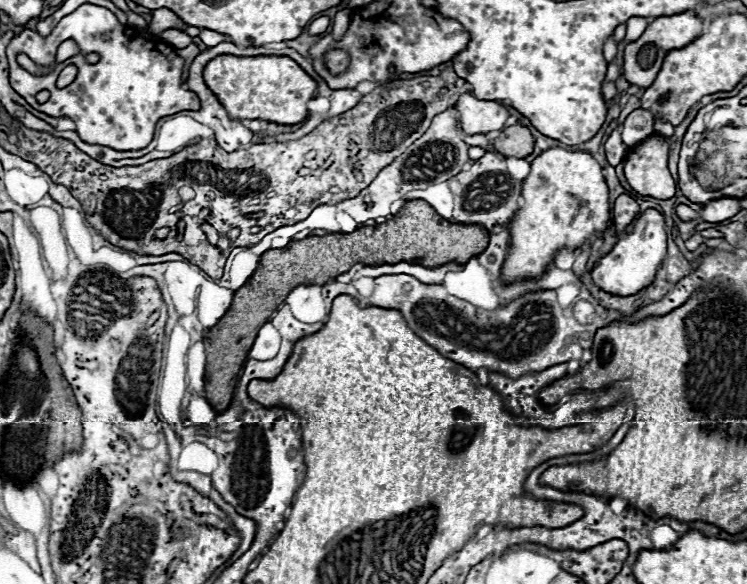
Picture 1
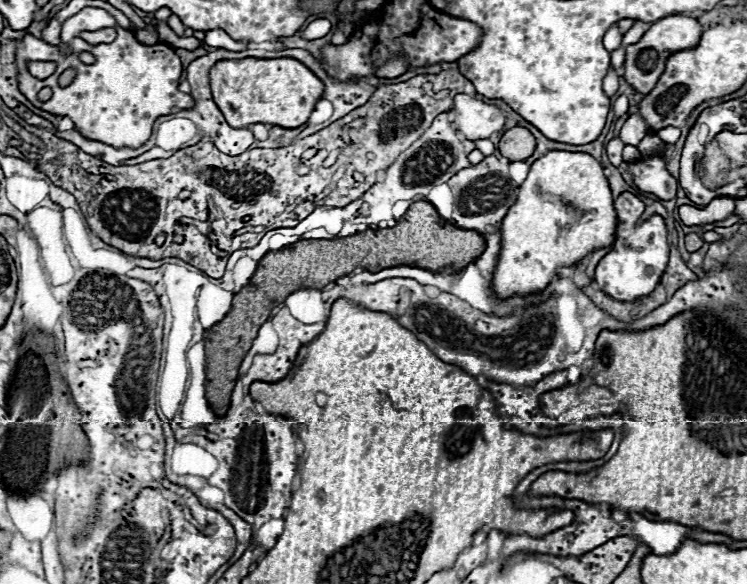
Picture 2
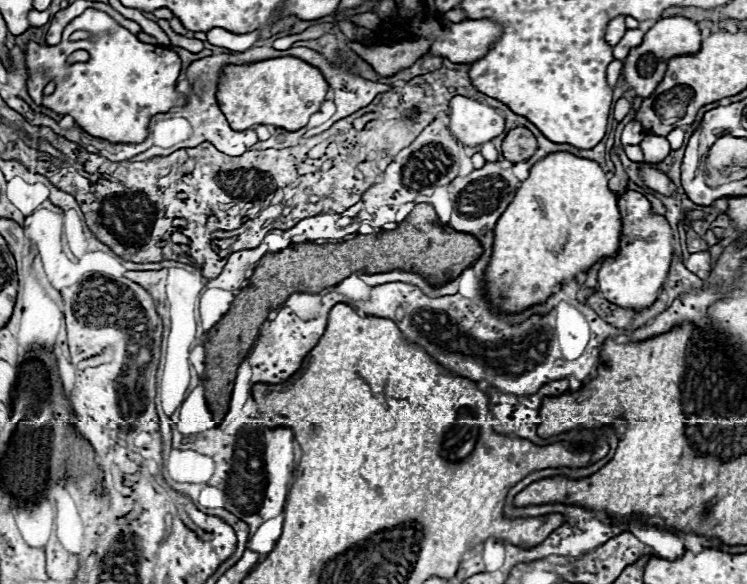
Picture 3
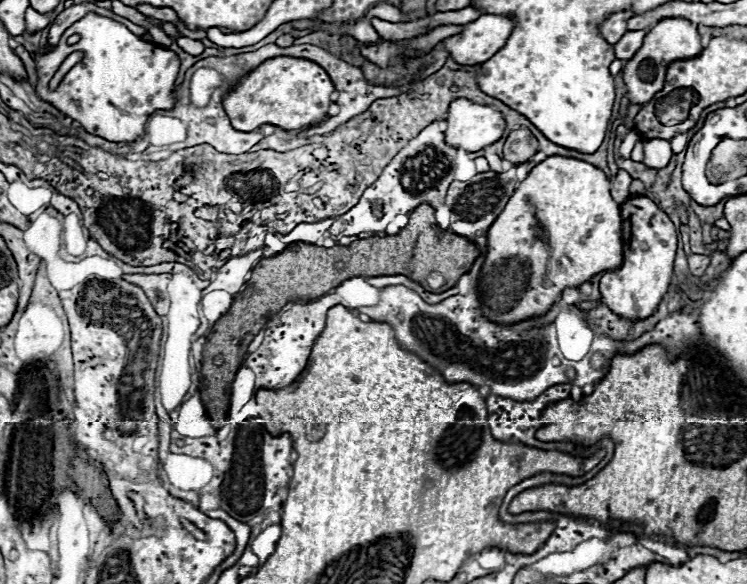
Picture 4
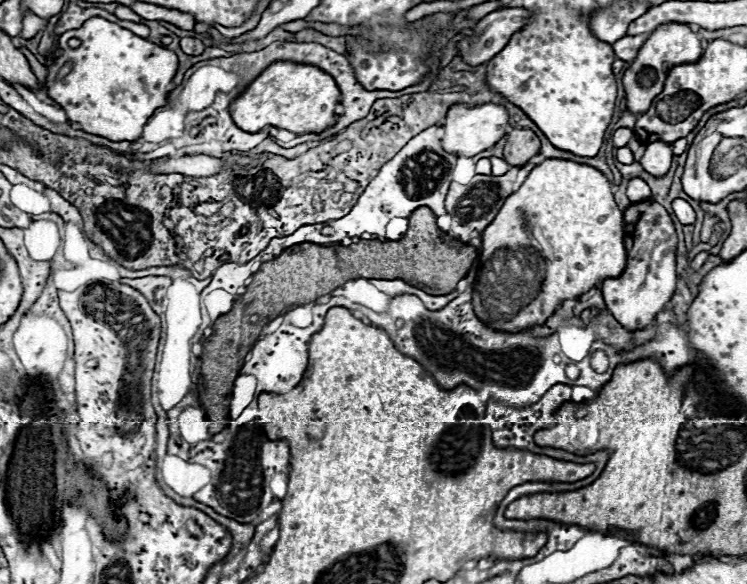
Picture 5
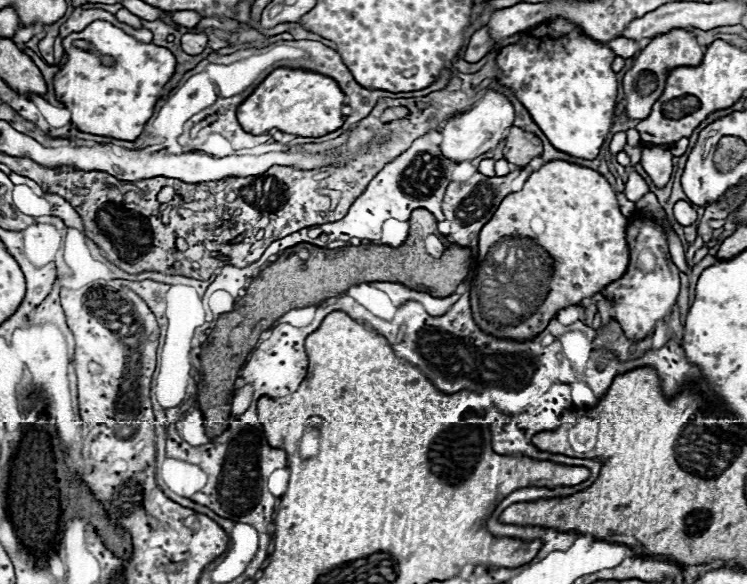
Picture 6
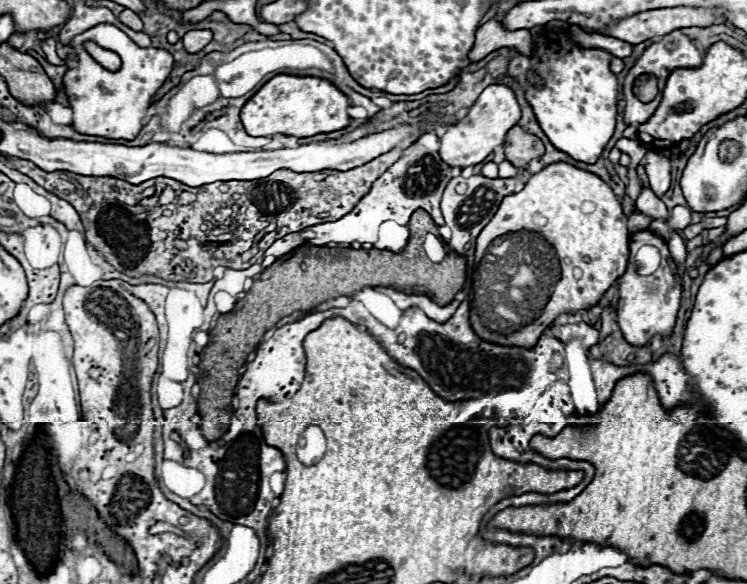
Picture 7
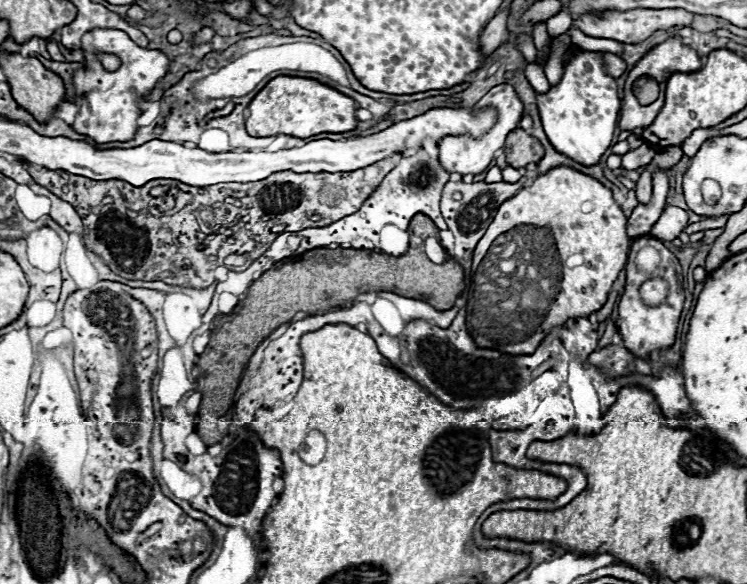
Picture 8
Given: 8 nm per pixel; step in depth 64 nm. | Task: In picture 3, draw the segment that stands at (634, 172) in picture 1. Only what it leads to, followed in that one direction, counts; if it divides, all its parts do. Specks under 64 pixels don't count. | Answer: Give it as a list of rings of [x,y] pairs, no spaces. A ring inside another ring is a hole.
[[[644,164],[644,168],[642,168],[640,172],[642,172],[644,182],[646,182],[648,188],[652,188],[652,190],[664,194],[664,196],[672,196],[672,194],[674,194],[676,186],[672,184],[672,180],[670,180],[666,174],[658,172],[654,164]]]

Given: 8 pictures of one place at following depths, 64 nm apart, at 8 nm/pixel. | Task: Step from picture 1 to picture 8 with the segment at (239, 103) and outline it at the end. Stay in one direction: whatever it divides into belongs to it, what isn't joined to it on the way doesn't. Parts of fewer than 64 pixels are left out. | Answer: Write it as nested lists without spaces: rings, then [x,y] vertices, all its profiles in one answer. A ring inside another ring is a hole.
[[[276,76],[250,102],[246,130],[250,136],[288,134],[296,138],[308,138],[322,132],[342,134],[358,126],[356,108],[358,106],[352,98],[336,92],[326,84],[320,84],[318,80],[298,76]]]

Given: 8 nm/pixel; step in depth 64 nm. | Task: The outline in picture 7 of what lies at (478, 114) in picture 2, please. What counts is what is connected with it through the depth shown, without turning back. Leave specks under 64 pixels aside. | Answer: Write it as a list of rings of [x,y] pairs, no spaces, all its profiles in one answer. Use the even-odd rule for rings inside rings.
[[[504,84],[488,86],[478,96],[478,100],[470,108],[468,116],[460,124],[448,126],[446,134],[442,136],[442,144],[440,144],[442,160],[450,168],[468,168],[468,166],[484,164],[486,158],[494,152],[494,148],[504,144],[506,132],[518,124],[520,116],[522,116],[520,104],[508,86],[504,86]]]

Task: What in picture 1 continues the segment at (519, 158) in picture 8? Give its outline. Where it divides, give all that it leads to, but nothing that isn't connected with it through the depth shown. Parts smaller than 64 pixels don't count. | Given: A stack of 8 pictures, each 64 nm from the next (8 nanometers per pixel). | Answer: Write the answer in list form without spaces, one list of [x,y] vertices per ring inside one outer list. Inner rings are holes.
[[[510,126],[494,140],[494,148],[504,156],[526,158],[534,150],[534,136],[526,126]]]

